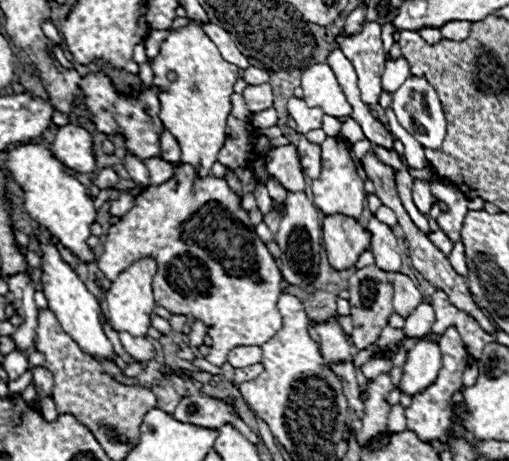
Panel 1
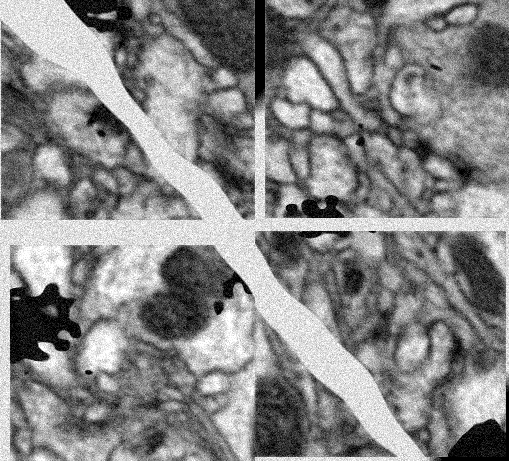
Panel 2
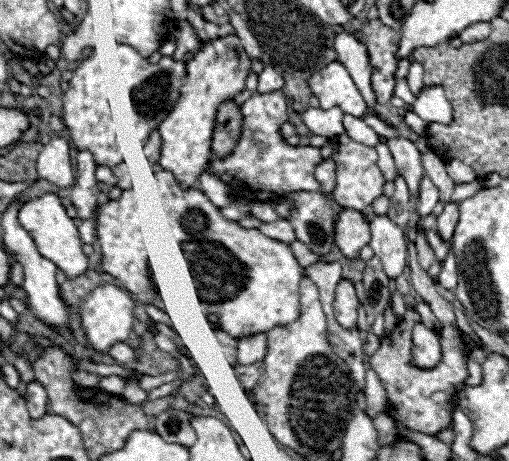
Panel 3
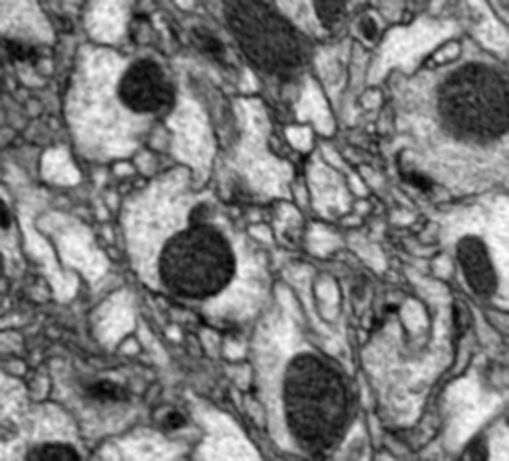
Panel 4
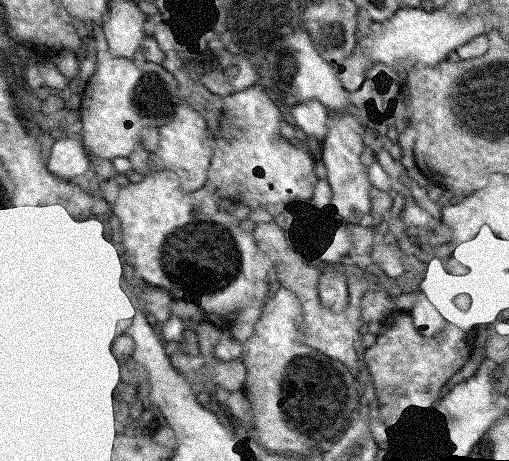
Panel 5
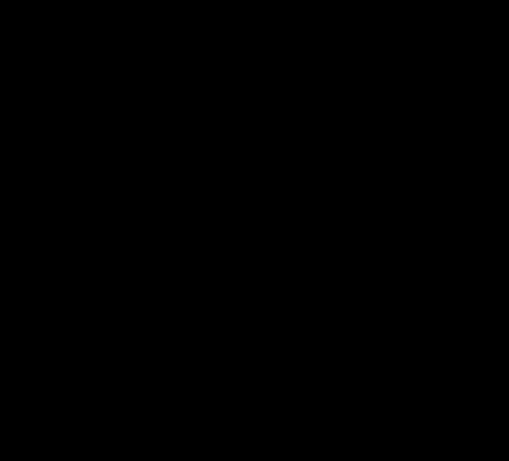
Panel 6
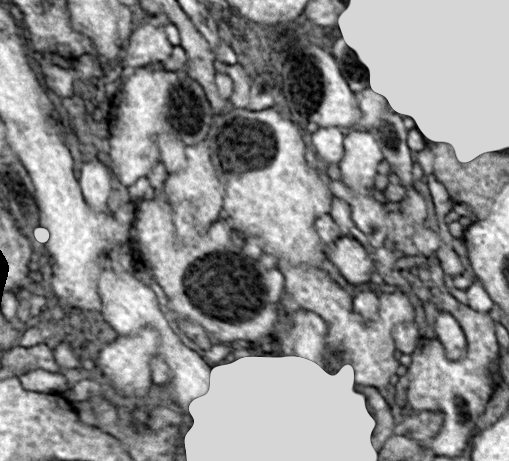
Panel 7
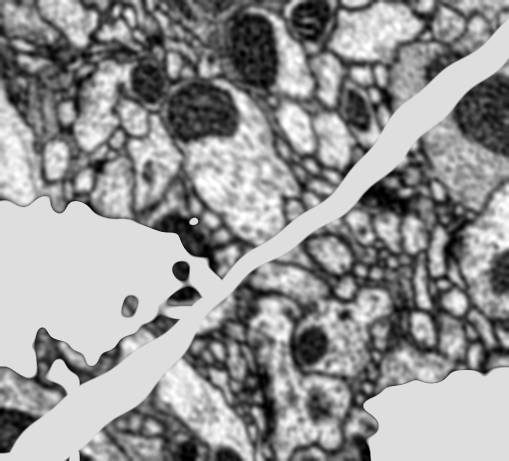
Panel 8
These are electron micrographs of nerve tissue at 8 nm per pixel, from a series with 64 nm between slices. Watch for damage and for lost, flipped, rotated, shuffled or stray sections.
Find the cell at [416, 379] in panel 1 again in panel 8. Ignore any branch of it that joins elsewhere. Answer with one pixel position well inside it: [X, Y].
[422, 327]

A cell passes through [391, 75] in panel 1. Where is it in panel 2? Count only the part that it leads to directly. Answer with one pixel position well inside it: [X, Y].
[384, 75]

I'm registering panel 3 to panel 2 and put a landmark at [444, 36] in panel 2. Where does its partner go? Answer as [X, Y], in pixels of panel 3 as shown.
[459, 52]

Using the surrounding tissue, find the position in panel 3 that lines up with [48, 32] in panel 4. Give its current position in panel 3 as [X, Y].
[53, 31]

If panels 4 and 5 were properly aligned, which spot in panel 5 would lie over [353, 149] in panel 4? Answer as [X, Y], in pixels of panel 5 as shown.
[372, 131]

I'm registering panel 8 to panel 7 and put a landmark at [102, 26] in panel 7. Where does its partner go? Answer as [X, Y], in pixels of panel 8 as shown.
[73, 14]

